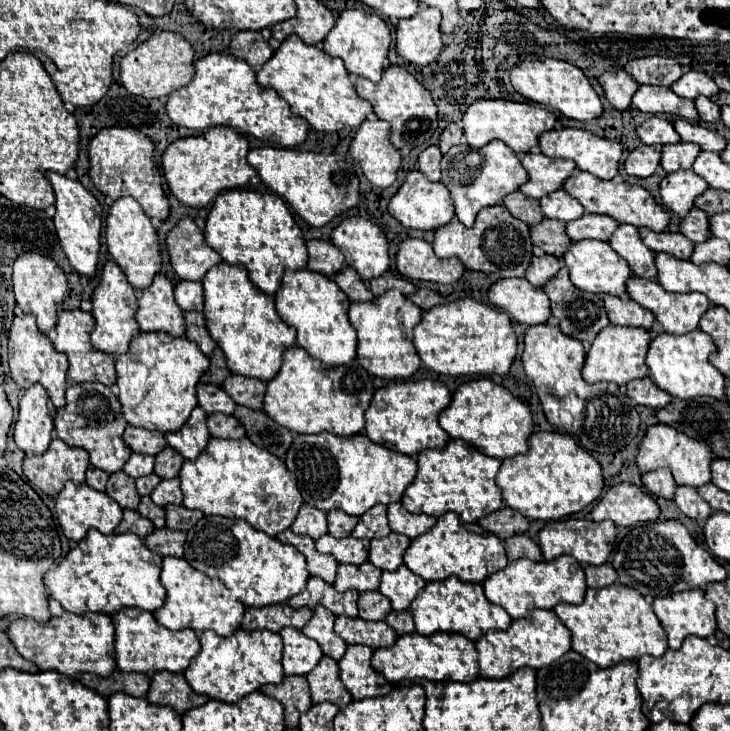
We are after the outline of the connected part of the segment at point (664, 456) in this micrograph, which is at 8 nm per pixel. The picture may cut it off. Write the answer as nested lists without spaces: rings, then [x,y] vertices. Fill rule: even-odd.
[[[656,424],[656,426],[648,428],[648,432],[640,444],[640,450],[638,450],[638,458],[636,458],[642,474],[658,470],[658,468],[670,468],[678,486],[694,486],[694,488],[712,480],[712,476],[710,476],[712,460],[714,460],[714,454],[712,454],[710,444],[706,444],[706,440],[688,438],[686,434],[676,432],[674,428],[670,428],[666,424]]]

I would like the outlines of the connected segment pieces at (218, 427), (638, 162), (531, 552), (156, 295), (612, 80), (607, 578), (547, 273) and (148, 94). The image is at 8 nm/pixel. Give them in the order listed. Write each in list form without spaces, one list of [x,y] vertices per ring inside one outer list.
[[[212,414],[208,416],[208,428],[214,438],[244,438],[246,430],[234,416],[226,414]]]
[[[642,144],[634,152],[630,152],[624,168],[632,176],[648,178],[648,176],[652,176],[656,172],[656,168],[660,164],[660,156],[662,156],[662,148],[660,146],[646,146],[646,144]]]
[[[526,534],[512,536],[512,538],[504,540],[504,544],[506,544],[506,554],[508,554],[510,560],[516,560],[516,558],[530,558],[530,560],[536,560],[536,562],[544,560],[538,542],[528,538]]]
[[[156,274],[152,286],[140,292],[136,320],[142,332],[184,336],[186,324],[182,324],[182,308],[174,300],[174,284],[164,274]]]
[[[624,70],[606,72],[600,76],[600,84],[604,88],[606,100],[616,110],[626,110],[632,104],[632,96],[638,90],[638,82]]]
[[[610,564],[584,566],[584,572],[586,572],[588,588],[604,588],[604,586],[610,586],[618,580],[618,576],[614,574],[614,568]]]
[[[536,256],[526,272],[526,280],[534,286],[544,286],[546,280],[554,278],[558,274],[558,270],[562,268],[562,260],[556,256]]]
[[[176,32],[152,34],[144,44],[126,54],[120,62],[120,80],[132,94],[144,98],[166,98],[170,92],[186,86],[194,74],[194,48]]]

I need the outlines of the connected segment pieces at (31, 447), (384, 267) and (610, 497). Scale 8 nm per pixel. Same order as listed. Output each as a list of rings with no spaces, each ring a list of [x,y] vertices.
[[[40,384],[22,392],[18,420],[14,424],[14,442],[20,450],[30,454],[44,454],[52,440],[54,408]]]
[[[352,216],[340,222],[332,232],[332,242],[344,252],[346,264],[352,266],[362,280],[382,276],[390,268],[390,246],[384,232],[370,220]]]
[[[622,482],[612,486],[602,500],[592,508],[592,520],[612,520],[616,526],[636,526],[638,522],[650,522],[660,516],[660,508],[650,494],[642,488]]]

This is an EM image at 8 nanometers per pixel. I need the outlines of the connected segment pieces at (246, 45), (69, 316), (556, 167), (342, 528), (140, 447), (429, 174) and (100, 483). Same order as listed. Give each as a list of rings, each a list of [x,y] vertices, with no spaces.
[[[238,32],[230,44],[230,50],[236,58],[246,60],[254,70],[262,68],[262,64],[274,56],[274,50],[260,32]]]
[[[62,310],[58,312],[58,324],[56,324],[56,340],[54,348],[58,352],[64,352],[70,360],[68,378],[76,384],[82,382],[100,382],[104,386],[114,386],[116,372],[114,372],[114,356],[104,354],[96,350],[90,344],[90,332],[94,330],[94,316],[84,310]]]
[[[528,152],[522,158],[522,166],[530,172],[530,180],[520,190],[530,198],[542,198],[562,188],[566,178],[576,170],[574,160],[548,158],[542,152]]]
[[[330,510],[328,512],[328,532],[334,538],[346,538],[346,536],[350,536],[350,532],[354,530],[356,524],[358,524],[356,516],[350,516],[350,514],[338,512],[338,510]]]
[[[128,426],[124,430],[124,442],[134,452],[152,454],[152,456],[162,452],[162,448],[166,446],[166,438],[162,432],[146,432],[144,428],[134,428],[134,426]]]
[[[438,146],[426,148],[420,158],[418,158],[418,170],[428,178],[428,180],[440,180],[440,160],[442,152]]]
[[[90,466],[86,470],[86,484],[90,484],[94,490],[106,490],[106,482],[108,482],[108,474],[104,470],[96,470],[94,466]]]

